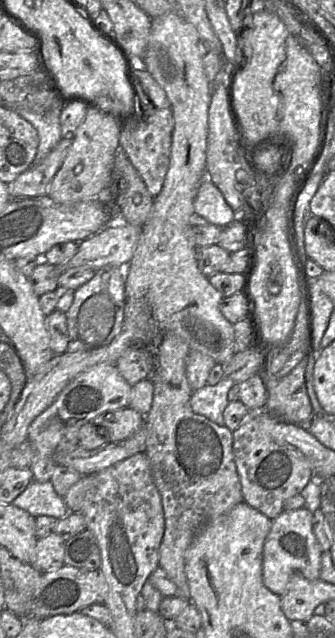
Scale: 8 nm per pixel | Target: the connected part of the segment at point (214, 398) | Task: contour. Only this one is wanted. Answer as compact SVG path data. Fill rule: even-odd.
M223 377L216 385L206 385L192 391L190 398L192 410L220 426L225 425L223 411L229 403L228 392L235 384L234 380Z

